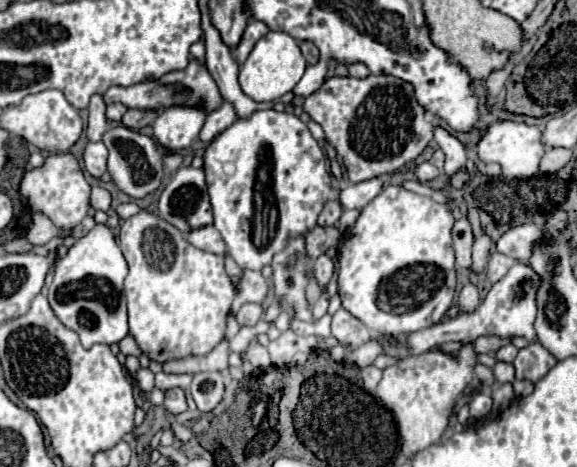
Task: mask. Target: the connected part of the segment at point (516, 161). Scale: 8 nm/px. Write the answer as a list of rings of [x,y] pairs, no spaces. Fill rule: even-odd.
[[[496,120],[492,124],[488,124],[482,134],[480,140],[476,144],[478,148],[478,158],[484,164],[496,162],[502,168],[504,178],[508,180],[526,180],[536,176],[540,158],[544,156],[544,144],[542,144],[542,128],[534,126],[534,124],[526,124],[526,122],[516,122],[516,120]]]

